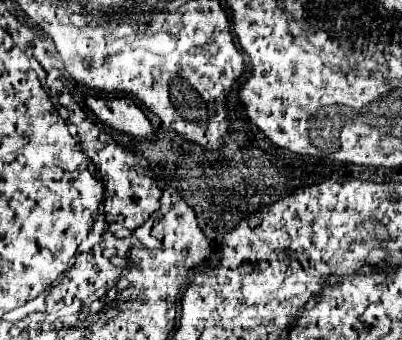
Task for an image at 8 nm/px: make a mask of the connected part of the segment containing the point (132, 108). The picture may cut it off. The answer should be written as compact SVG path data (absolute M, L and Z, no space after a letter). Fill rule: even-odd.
M86 98L98 120L134 138L154 138L156 132L144 112L130 98Z

